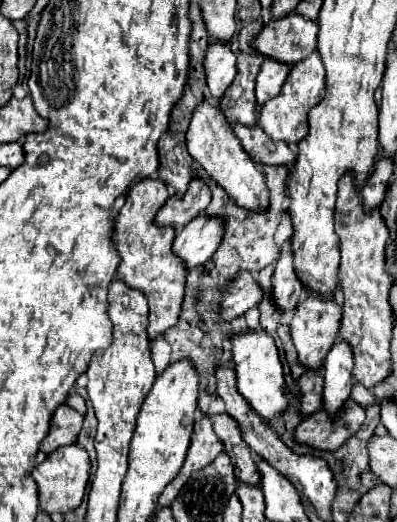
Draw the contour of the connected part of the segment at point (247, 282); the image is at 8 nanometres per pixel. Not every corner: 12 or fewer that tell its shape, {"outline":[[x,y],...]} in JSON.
{"outline":[[240,273],[222,301],[226,321],[258,307],[264,289]]}

